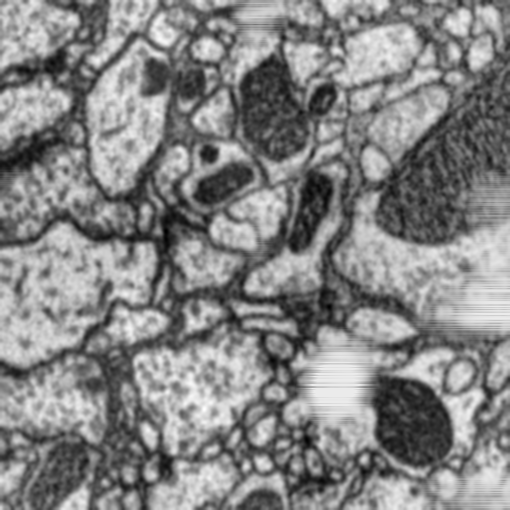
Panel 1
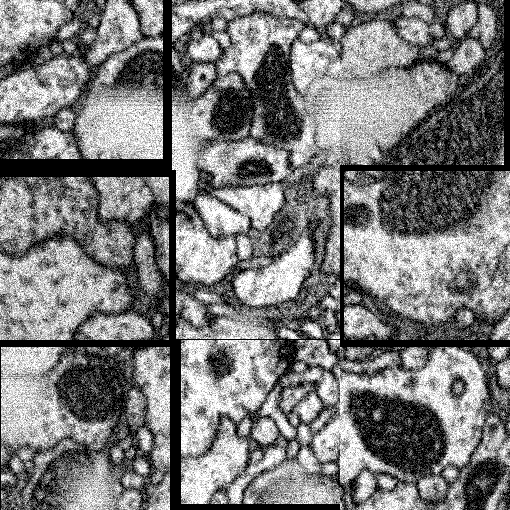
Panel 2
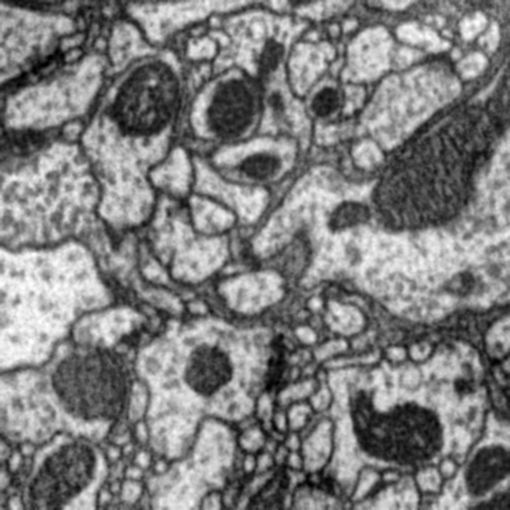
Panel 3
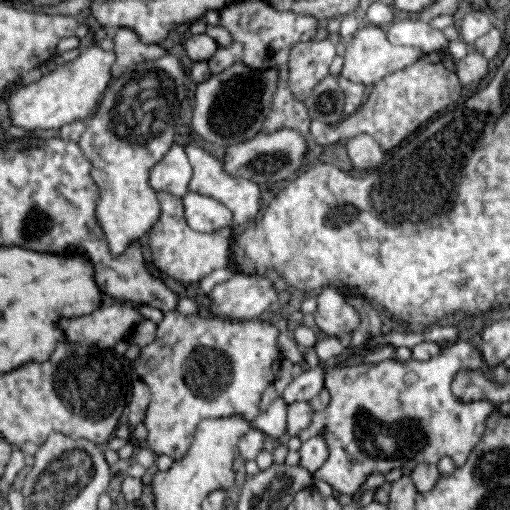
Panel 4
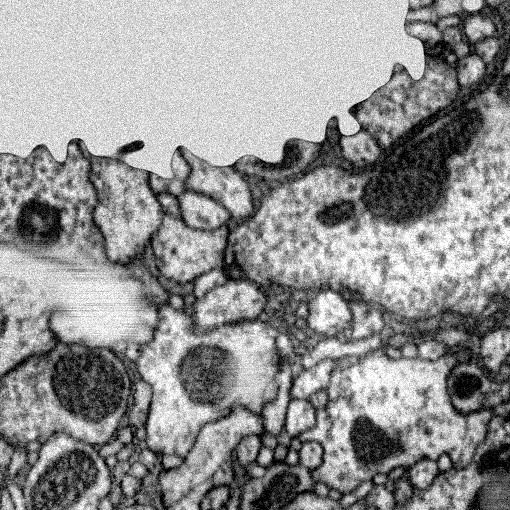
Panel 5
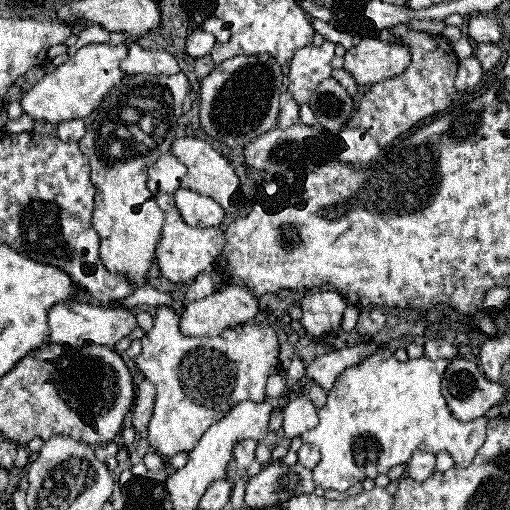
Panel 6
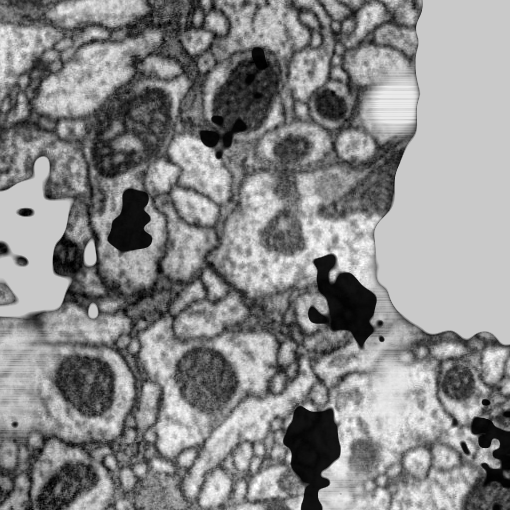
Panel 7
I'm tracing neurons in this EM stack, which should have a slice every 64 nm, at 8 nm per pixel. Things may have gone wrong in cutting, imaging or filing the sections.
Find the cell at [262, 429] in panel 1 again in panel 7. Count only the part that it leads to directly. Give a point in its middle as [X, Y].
[243, 455]

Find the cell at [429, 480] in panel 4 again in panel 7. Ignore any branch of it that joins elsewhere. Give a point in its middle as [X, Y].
[417, 461]

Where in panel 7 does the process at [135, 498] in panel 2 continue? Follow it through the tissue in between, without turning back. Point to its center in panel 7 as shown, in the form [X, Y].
[128, 479]

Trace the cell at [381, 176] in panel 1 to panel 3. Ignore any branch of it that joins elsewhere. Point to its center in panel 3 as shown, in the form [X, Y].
[368, 156]

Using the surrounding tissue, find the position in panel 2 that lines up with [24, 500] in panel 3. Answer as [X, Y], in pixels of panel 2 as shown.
[25, 506]

